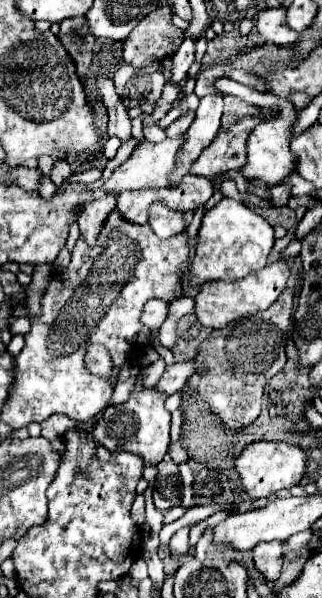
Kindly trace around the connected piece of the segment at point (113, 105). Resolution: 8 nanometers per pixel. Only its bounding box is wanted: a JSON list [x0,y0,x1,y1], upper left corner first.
[97,77,131,143]

